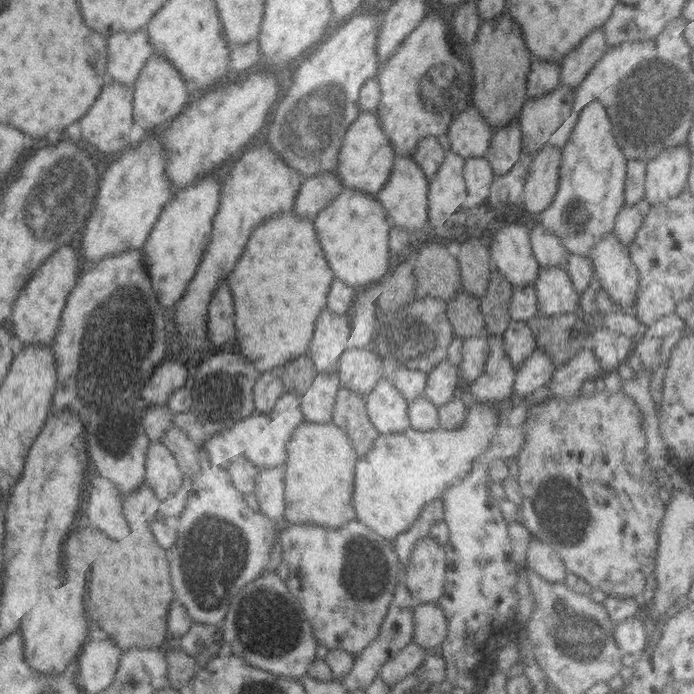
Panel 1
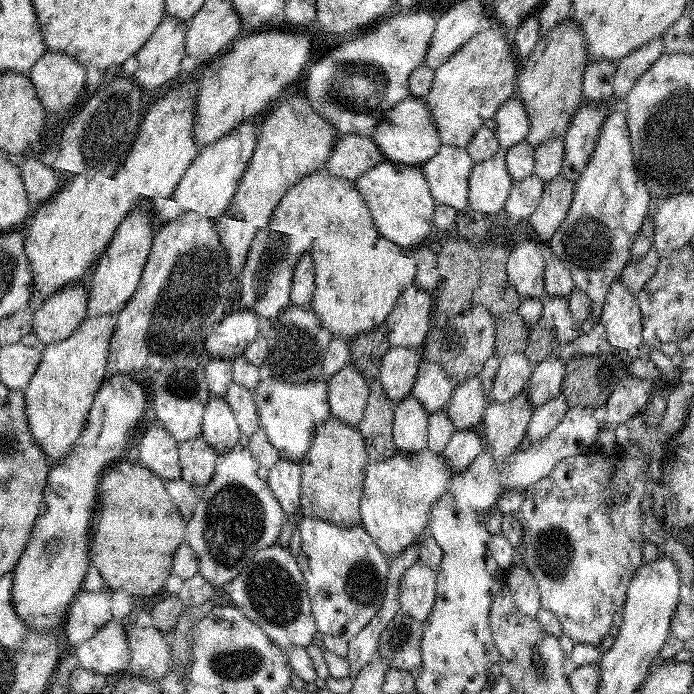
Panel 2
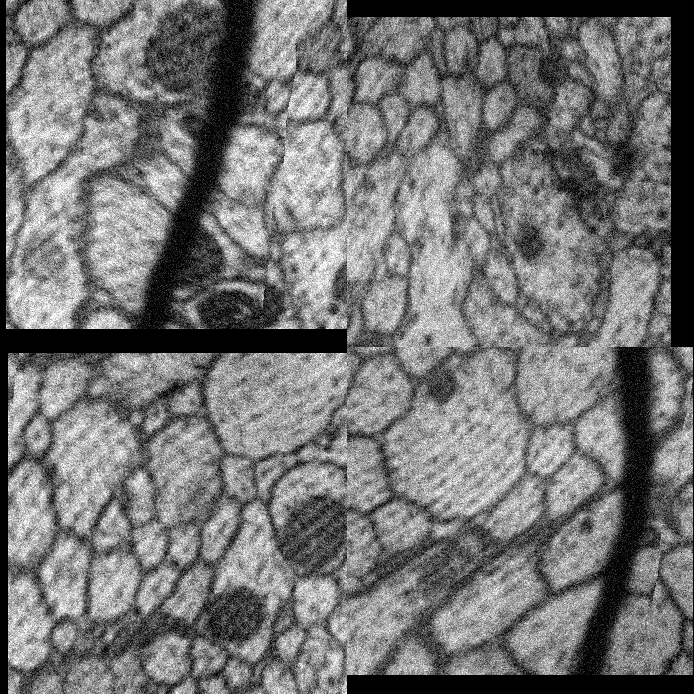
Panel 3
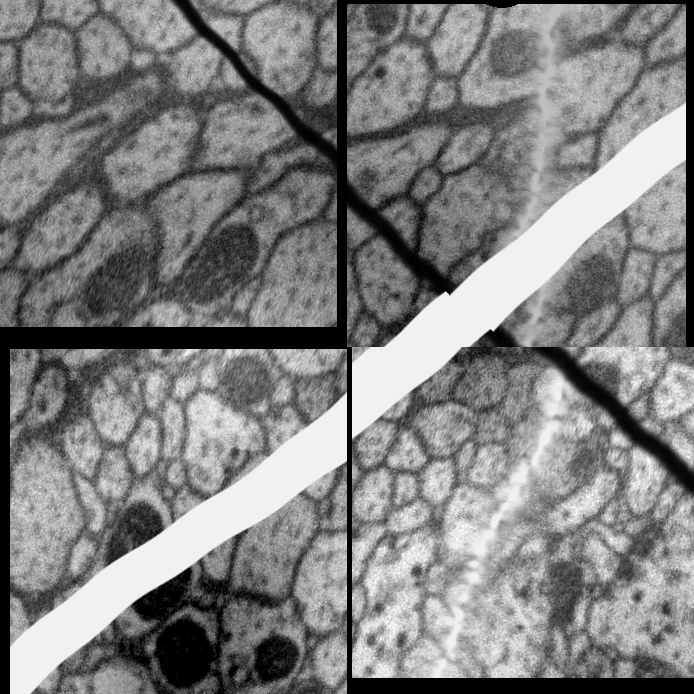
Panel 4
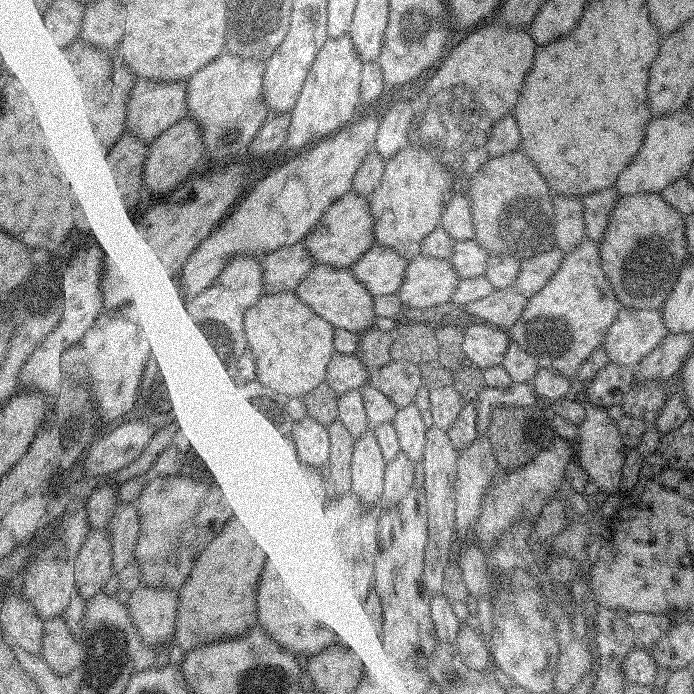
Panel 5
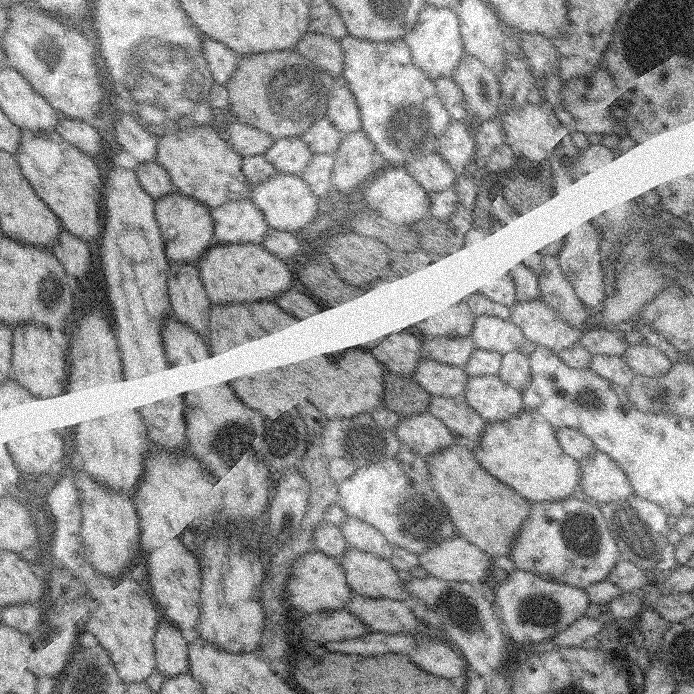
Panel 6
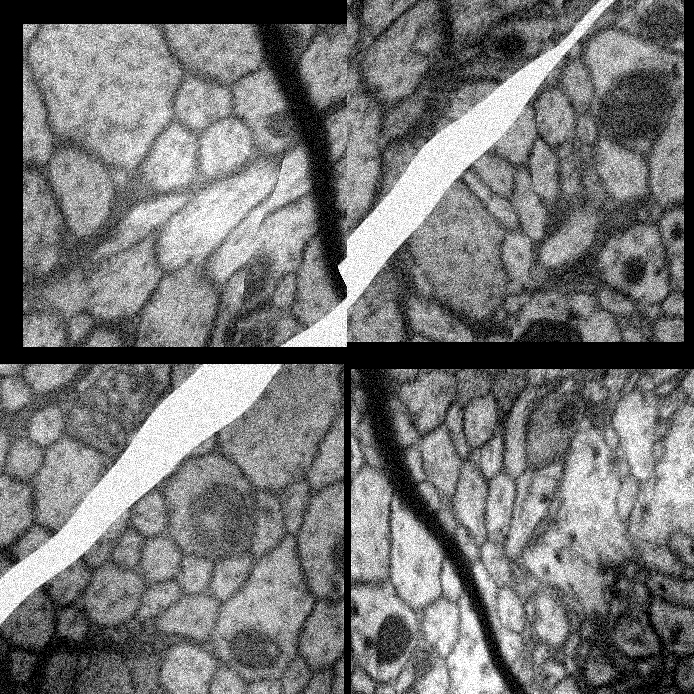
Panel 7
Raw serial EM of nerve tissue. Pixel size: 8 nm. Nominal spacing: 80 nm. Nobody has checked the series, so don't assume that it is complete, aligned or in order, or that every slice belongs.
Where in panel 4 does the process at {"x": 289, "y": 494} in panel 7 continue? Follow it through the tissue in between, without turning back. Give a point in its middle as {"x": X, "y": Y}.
{"x": 669, "y": 267}

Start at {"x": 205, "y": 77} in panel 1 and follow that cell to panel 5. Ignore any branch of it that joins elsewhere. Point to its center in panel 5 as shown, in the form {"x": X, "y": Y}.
{"x": 229, "y": 92}

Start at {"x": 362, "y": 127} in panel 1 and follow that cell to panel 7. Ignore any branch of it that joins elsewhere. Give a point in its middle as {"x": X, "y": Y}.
{"x": 344, "y": 190}

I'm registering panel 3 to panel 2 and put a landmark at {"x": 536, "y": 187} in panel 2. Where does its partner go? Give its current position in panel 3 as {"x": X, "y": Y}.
{"x": 178, "y": 566}

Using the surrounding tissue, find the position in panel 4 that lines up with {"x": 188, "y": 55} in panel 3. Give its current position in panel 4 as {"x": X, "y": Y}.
{"x": 123, "y": 278}

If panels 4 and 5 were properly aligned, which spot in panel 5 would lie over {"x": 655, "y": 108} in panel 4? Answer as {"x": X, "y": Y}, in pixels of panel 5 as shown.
{"x": 565, "y": 75}

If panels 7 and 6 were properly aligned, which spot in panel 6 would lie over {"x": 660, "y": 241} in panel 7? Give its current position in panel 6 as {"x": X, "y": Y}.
{"x": 532, "y": 579}

